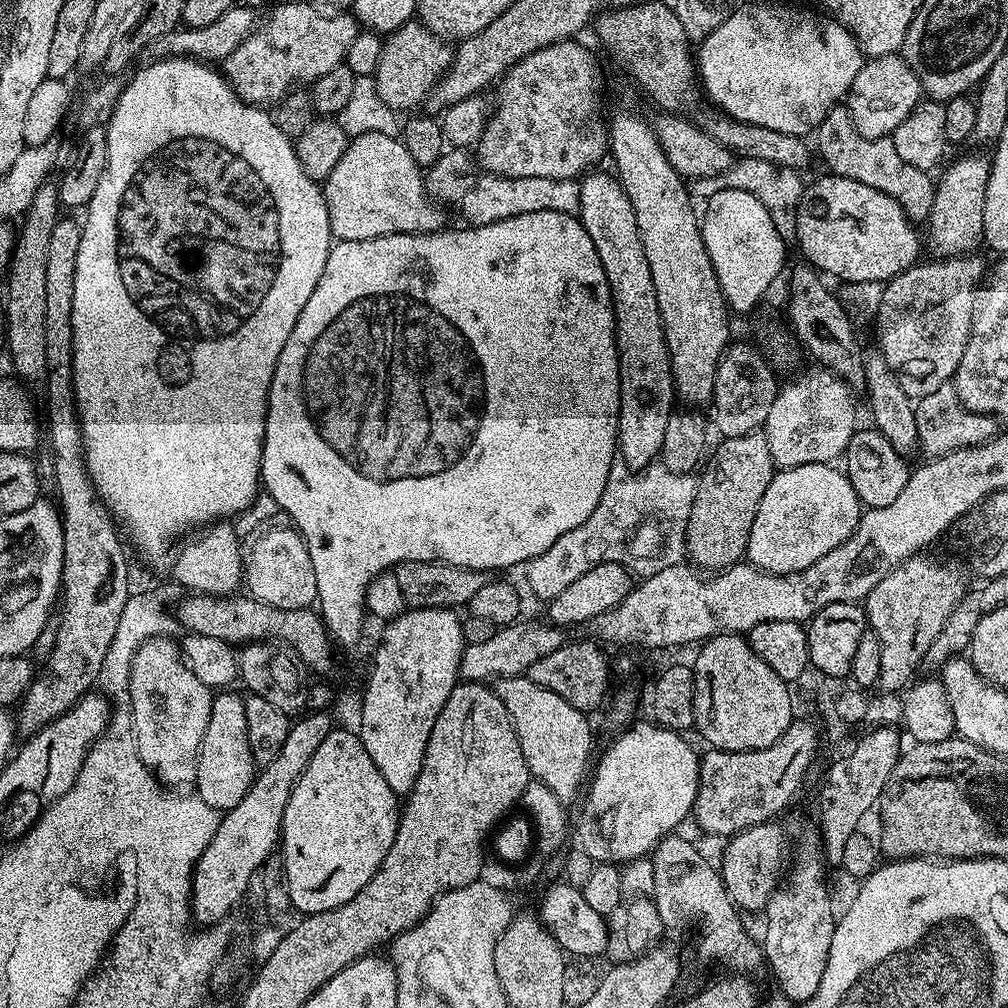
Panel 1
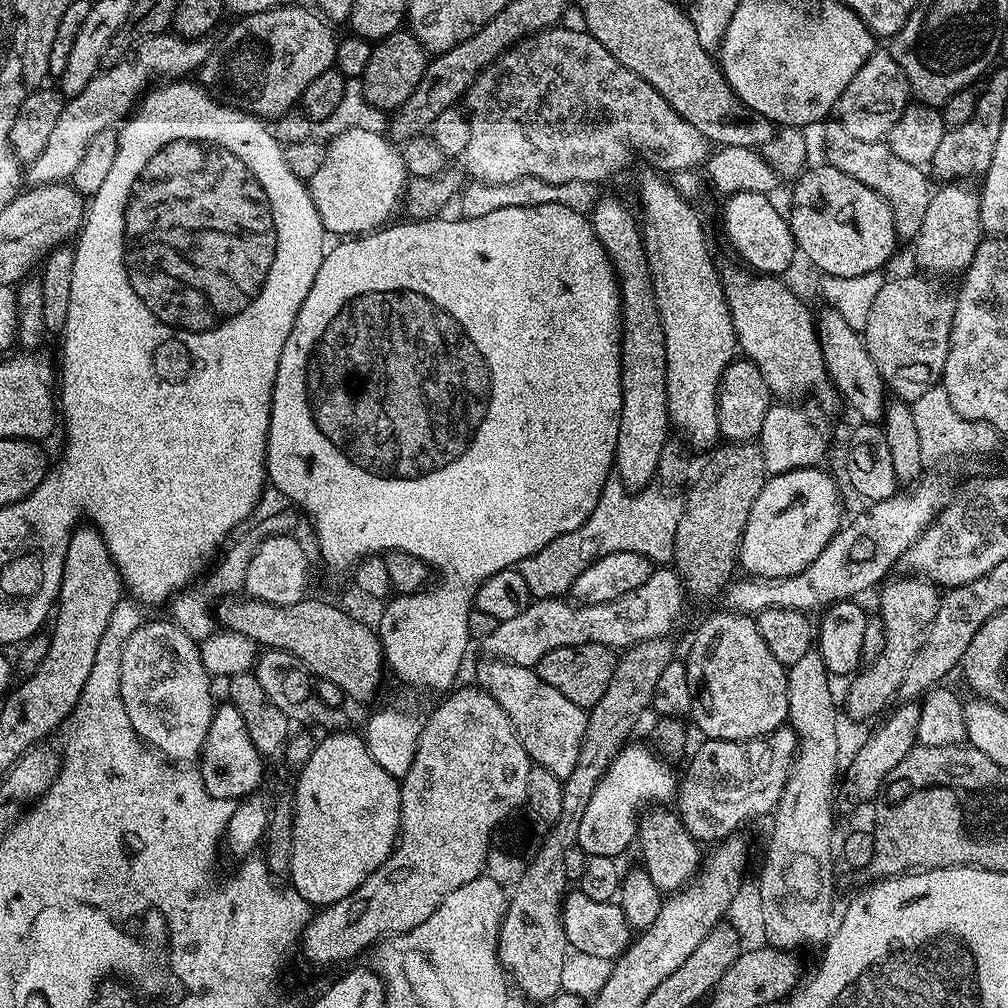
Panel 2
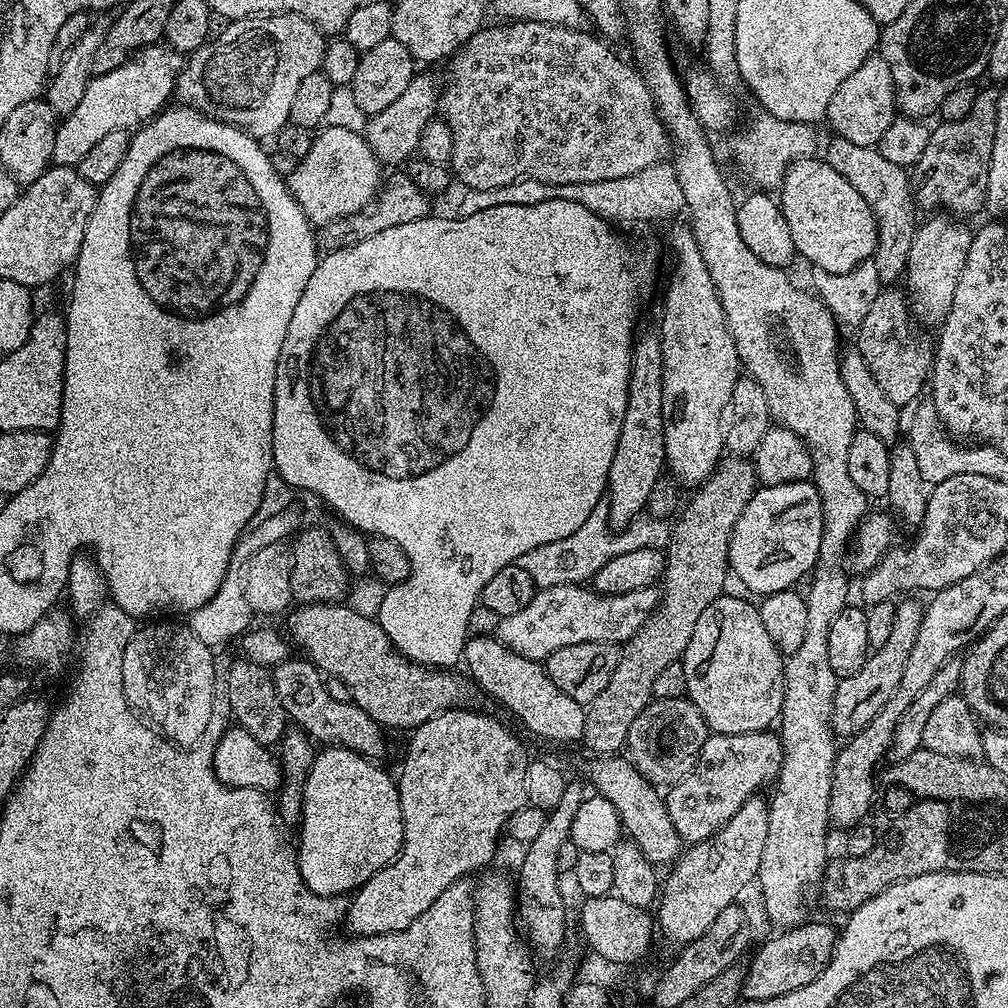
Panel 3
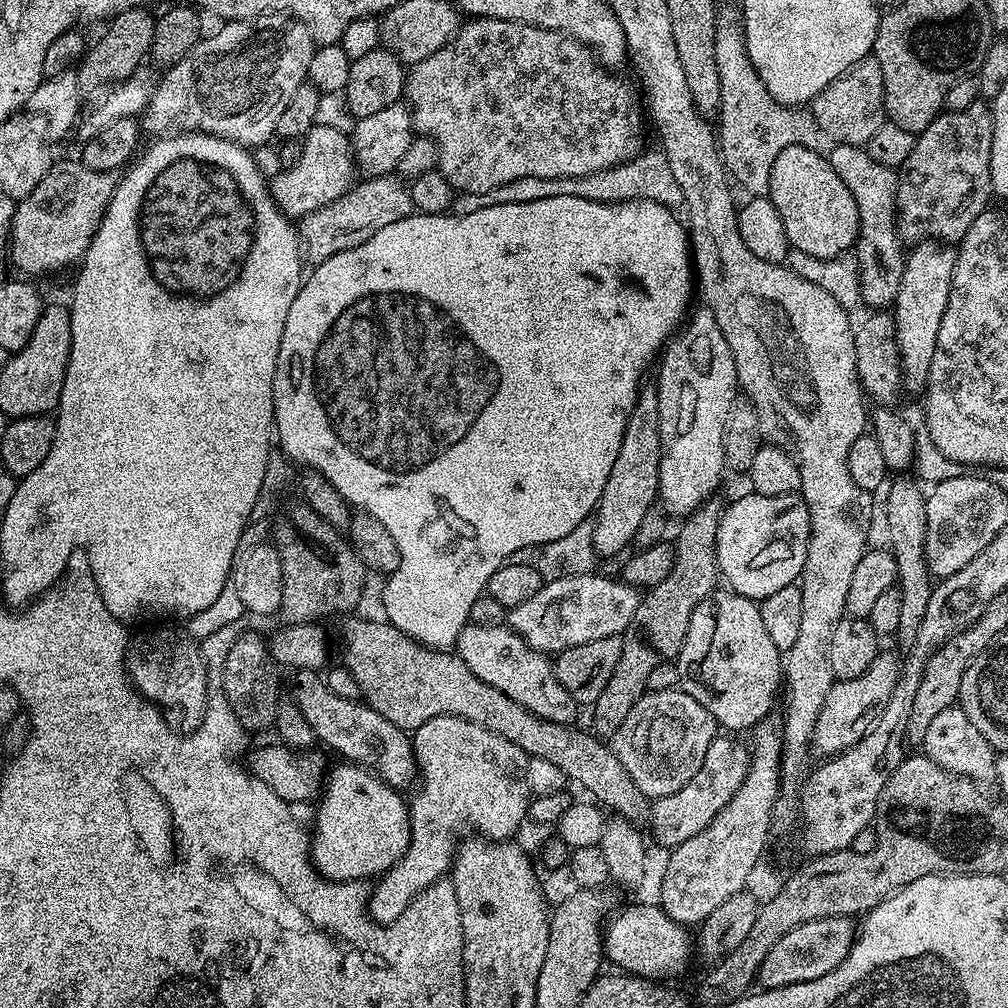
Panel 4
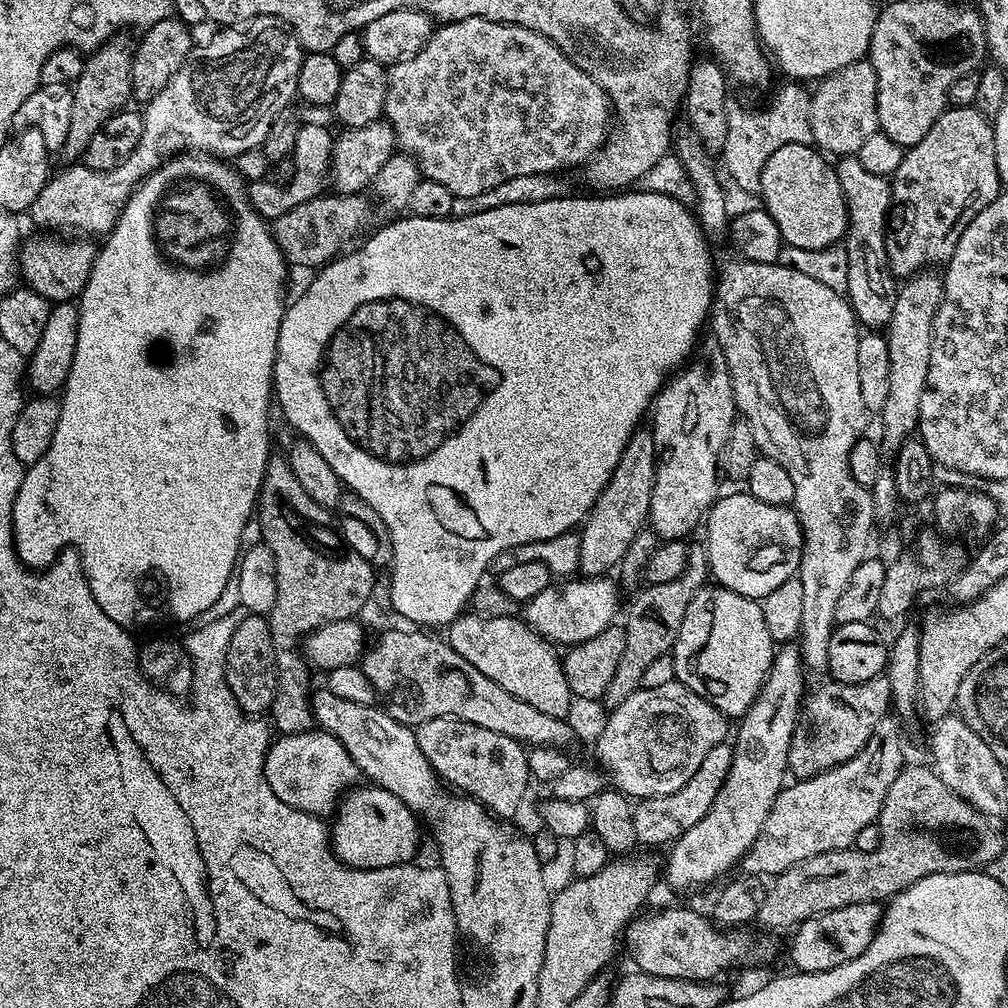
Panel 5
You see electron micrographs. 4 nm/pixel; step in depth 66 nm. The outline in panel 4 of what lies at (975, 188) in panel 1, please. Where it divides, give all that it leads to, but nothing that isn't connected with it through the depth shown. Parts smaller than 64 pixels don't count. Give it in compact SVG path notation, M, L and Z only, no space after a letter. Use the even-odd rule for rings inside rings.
M926 240L923 244L915 245L904 261L902 282L898 282L894 305L894 319L902 388L905 393L923 393L927 385L930 362L934 362L934 346L938 346L938 326L942 326L942 314L946 314L946 302L950 302L956 253L957 249L947 243Z

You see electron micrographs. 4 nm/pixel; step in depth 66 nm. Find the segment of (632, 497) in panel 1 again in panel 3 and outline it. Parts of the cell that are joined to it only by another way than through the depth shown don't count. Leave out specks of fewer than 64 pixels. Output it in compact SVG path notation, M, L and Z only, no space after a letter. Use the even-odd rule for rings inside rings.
M601 502L594 506L594 510L590 510L590 518L586 518L586 522L582 522L574 534L566 534L566 538L558 538L558 542L546 542L542 546L534 546L534 550L526 550L518 562L522 570L534 578L537 589L559 584L584 584L591 581L594 573L602 570L602 566L606 566L606 562L618 554L643 548L663 549L667 545L669 531L669 525L665 521L644 514L615 532L608 523L607 503Z

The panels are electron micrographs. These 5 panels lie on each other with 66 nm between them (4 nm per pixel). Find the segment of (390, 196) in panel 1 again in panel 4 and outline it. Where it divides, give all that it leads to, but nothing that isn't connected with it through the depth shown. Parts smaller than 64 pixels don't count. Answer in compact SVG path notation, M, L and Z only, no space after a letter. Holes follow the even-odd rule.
M316 124L303 137L298 164L279 177L278 182L282 186L273 185L270 191L281 212L288 219L298 220L307 213L342 198L354 184L352 172L354 173L354 161L349 137L333 127Z

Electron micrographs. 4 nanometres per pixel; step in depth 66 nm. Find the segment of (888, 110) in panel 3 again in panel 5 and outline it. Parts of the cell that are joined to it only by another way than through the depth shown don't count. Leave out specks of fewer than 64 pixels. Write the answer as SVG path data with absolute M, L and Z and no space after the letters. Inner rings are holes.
M855 60L850 62L850 66L842 66L842 70L832 72L819 81L810 93L812 144L821 153L833 152L836 158L855 156L862 142L878 131L878 78L871 60Z

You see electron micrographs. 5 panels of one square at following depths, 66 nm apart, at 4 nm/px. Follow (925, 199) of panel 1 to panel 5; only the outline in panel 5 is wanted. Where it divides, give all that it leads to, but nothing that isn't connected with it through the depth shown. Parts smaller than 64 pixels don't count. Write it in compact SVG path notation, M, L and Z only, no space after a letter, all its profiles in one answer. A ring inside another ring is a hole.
M855 156L837 159L834 167L848 207L848 228L844 231L842 241L846 262L850 264L846 299L857 321L865 329L884 330L890 322L890 314L894 314L898 291L897 277L892 275L888 267L884 241L888 229L888 210L892 206L892 185L885 177L870 174L870 170L866 170L866 166L862 166Z

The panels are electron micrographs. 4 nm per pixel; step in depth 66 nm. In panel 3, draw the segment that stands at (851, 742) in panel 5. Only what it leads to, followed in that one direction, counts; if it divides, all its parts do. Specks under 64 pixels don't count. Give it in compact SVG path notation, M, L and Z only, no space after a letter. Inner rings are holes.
M904 598L896 604L896 618L892 622L890 638L886 638L886 646L875 649L862 670L858 670L853 676L843 677L837 683L832 726L841 737L844 735L844 738L851 738L862 731L874 718L874 714L878 714L878 710L882 710L882 706L890 702L890 694L894 694L898 682L902 682L902 669L906 666L906 658L910 658L914 638L918 638L925 609L923 603L919 604L912 599L916 598Z

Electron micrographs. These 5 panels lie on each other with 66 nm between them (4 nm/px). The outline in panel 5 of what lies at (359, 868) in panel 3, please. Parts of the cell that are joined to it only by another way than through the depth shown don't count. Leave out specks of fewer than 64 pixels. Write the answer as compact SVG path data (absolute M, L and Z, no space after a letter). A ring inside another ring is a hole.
M353 787L335 809L336 821L330 824L333 852L351 868L393 868L415 861L416 847L420 844L417 813L385 788L360 787Z

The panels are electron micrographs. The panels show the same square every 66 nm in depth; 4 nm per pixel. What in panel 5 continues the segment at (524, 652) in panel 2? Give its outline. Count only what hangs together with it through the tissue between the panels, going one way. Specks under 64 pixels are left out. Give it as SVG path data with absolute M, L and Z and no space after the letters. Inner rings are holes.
M568 578L563 582L549 584L542 594L527 601L522 608L524 623L553 645L571 646L581 644L594 634L602 634L602 630L613 627L616 611L620 608L620 596L617 585L611 584L608 578Z

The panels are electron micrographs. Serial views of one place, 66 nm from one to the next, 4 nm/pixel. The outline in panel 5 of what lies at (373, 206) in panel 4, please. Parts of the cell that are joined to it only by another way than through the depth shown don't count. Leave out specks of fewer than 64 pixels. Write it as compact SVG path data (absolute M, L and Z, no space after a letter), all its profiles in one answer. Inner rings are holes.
M331 195L312 196L310 201L287 210L271 221L272 237L289 265L297 264L300 268L319 269L341 255L353 243L351 240L367 226L368 218L372 214L367 195Z

